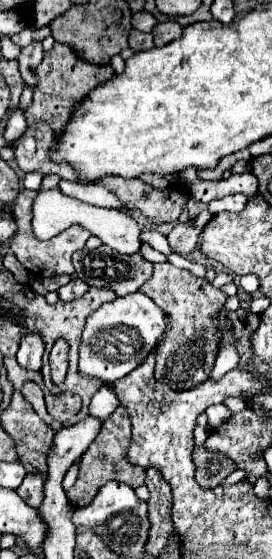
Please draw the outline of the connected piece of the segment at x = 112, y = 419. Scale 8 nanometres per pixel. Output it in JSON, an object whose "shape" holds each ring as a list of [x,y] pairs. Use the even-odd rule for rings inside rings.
{"shape":[[[115,409],[109,415],[109,419],[103,421],[103,427],[101,427],[99,435],[93,439],[89,449],[83,453],[81,471],[79,471],[76,484],[66,492],[68,501],[74,508],[84,507],[91,503],[91,499],[97,495],[101,485],[105,485],[107,481],[121,481],[121,483],[131,485],[133,489],[137,489],[145,483],[145,469],[143,467],[133,467],[125,459],[125,451],[127,451],[129,443],[131,443],[131,421],[127,417],[127,411],[125,409]],[[83,485],[85,485],[85,488],[81,489]]]}

